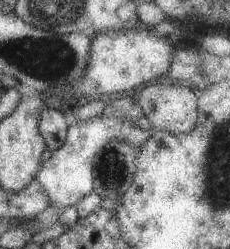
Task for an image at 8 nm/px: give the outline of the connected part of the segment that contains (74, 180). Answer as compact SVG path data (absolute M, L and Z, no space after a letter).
M96 115L87 120L75 119L68 127L64 144L42 163L36 174L49 198L49 205L57 206L62 214L67 206L76 206L85 194L93 190L93 158L110 141L118 140L141 147L151 136L152 131L140 129L128 117Z

